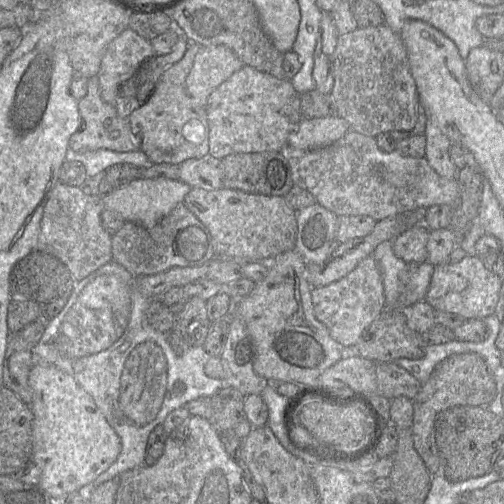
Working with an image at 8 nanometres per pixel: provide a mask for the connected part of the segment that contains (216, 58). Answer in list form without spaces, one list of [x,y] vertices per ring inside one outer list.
[[[189,43],[182,59],[163,73],[146,103],[127,118],[132,132],[140,140],[140,151],[144,152],[153,164],[180,165],[188,159],[207,158],[209,155],[209,128],[206,112],[208,98],[220,84],[243,66],[244,63],[226,46]]]

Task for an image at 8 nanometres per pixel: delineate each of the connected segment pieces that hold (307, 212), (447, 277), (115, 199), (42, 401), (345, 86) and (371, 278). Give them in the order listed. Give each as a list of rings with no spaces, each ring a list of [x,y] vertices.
[[[319,203],[297,212],[297,237],[295,249],[306,263],[324,262],[340,244],[337,240],[338,216]]]
[[[465,255],[457,263],[442,263],[434,266],[434,272],[424,300],[435,311],[445,311],[466,319],[484,319],[494,314],[503,277],[485,268],[478,255]]]
[[[137,179],[116,189],[111,194],[101,196],[105,209],[112,210],[125,221],[134,222],[144,227],[155,226],[174,207],[182,203],[191,186],[181,180],[169,179]]]
[[[35,362],[29,371],[32,390],[30,405],[34,419],[32,423],[32,457],[42,474],[39,486],[56,502],[61,502],[70,493],[91,484],[101,473],[116,461],[121,452],[121,440],[110,426],[94,399],[68,373],[47,362]]]
[[[387,25],[358,28],[340,35],[333,55],[334,86],[330,93],[335,115],[344,118],[352,130],[365,136],[375,137],[390,131],[410,131],[418,119],[420,105],[415,80],[410,71],[408,54],[400,35]]]
[[[374,256],[362,259],[340,280],[312,288],[311,299],[316,318],[326,326],[331,337],[346,349],[347,354],[353,352],[362,333],[385,309],[382,274]]]

